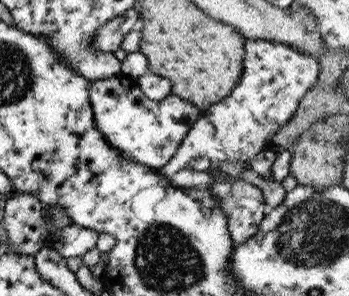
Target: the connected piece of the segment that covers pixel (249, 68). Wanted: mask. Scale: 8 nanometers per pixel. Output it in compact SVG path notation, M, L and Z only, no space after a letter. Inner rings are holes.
M245 38L243 71L239 84L229 96L201 110L167 164L157 169L163 177L171 177L195 157L221 161L249 162L259 151L268 148L269 137L291 119L301 97L311 90L318 78L318 63L311 55L283 43L267 39Z

